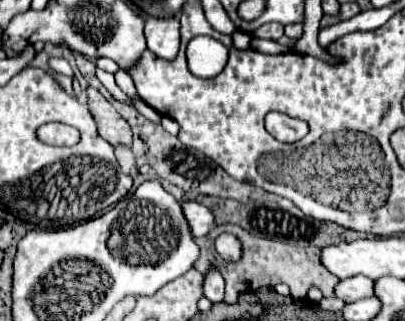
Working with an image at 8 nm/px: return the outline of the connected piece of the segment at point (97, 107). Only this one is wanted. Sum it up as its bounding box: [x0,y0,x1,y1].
[87,87,131,147]

